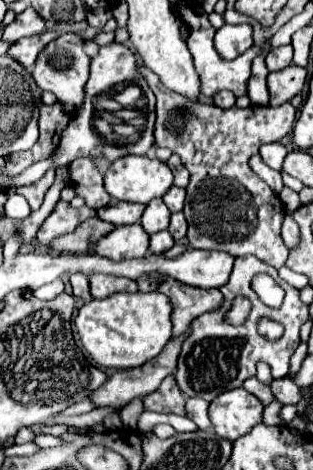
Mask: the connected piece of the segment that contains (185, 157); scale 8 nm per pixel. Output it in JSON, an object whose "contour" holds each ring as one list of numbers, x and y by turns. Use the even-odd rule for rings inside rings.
{"contour":[[139,66,139,72,157,96,155,146,169,148,191,172,183,210,189,222,189,244,203,250,221,250,235,258,251,254,279,270,289,256,281,240,285,210,271,188,249,168,249,158,259,152,261,144,283,140,291,132,297,108,287,102,277,108,233,106,223,110,171,92,145,66]]}

